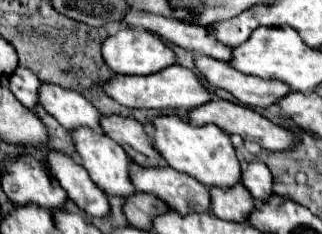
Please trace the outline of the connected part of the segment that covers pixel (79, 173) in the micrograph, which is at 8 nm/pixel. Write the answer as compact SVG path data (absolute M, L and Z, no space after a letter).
M50 151L48 153L48 169L54 173L54 177L60 181L60 185L68 191L68 197L88 215L92 217L108 217L110 215L110 203L102 189L98 189L84 167L70 159L64 153Z

